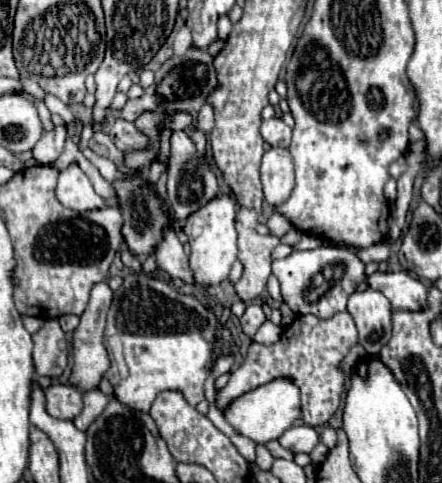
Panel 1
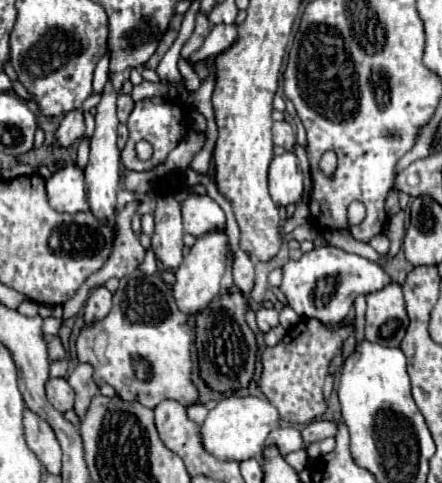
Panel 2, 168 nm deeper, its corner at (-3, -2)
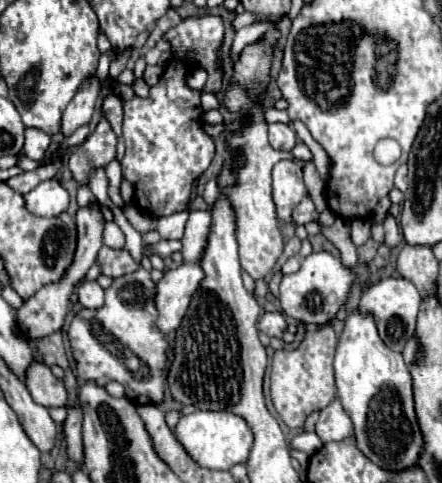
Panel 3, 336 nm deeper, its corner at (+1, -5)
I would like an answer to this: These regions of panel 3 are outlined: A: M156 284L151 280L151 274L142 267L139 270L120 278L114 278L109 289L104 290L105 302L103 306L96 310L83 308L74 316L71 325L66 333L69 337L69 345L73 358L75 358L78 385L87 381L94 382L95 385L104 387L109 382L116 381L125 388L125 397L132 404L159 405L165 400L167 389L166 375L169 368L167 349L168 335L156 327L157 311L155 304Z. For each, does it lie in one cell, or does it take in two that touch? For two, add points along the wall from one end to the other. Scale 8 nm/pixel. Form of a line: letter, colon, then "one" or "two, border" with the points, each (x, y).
A: one

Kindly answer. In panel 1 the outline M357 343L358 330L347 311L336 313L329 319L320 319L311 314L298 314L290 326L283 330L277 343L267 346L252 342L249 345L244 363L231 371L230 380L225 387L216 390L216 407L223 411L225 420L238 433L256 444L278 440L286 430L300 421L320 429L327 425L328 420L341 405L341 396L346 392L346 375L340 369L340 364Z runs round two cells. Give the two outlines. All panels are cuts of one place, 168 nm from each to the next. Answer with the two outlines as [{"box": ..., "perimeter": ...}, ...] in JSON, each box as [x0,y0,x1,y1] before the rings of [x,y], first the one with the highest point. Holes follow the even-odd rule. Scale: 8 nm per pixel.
[{"box":[216,311,358,429],"perimeter":[[[347,311],[336,313],[329,319],[298,314],[290,326],[283,330],[277,343],[267,346],[252,342],[249,345],[244,363],[231,371],[225,387],[216,390],[216,407],[226,410],[232,401],[259,385],[278,377],[288,377],[300,388],[302,423],[320,429],[327,425],[341,405],[341,396],[346,392],[346,375],[340,369],[340,364],[357,343],[358,330]]]},{"box":[223,377,302,444],"perimeter":[[[278,377],[244,393],[232,401],[223,413],[225,420],[242,436],[248,437],[256,444],[266,444],[268,441],[278,440],[286,430],[300,423],[302,418],[300,388],[292,379]]]}]

